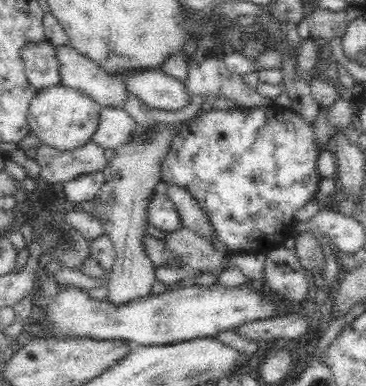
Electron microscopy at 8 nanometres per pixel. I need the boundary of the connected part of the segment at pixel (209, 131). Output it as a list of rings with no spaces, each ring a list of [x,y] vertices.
[[[270,103],[268,106],[256,106],[254,108],[238,108],[227,110],[201,110],[190,120],[184,120],[178,126],[177,133],[172,139],[170,151],[162,161],[161,179],[172,185],[187,189],[198,201],[206,216],[210,218],[214,226],[214,239],[210,241],[212,248],[220,250],[223,254],[232,253],[267,253],[270,250],[284,246],[285,241],[293,236],[291,226],[294,222],[294,213],[300,209],[318,190],[321,176],[317,168],[318,154],[320,153],[316,138],[314,138],[313,123],[306,122],[301,115],[296,113],[291,107],[280,106]]]

